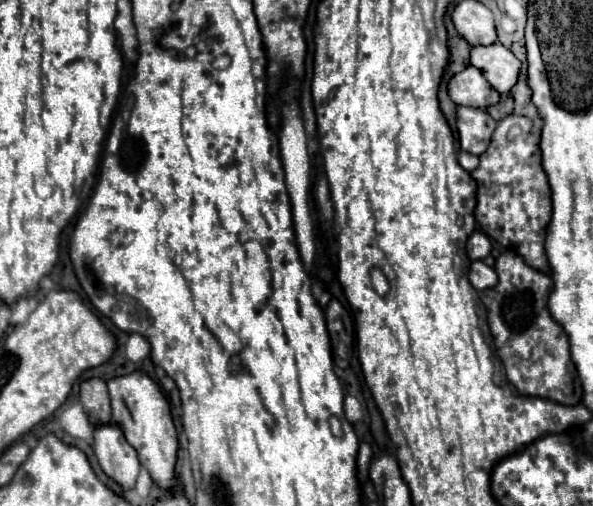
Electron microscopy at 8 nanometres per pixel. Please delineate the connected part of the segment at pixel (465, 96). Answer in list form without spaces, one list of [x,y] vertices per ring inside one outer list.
[[[471,65],[451,79],[449,95],[457,105],[469,105],[477,109],[487,109],[499,101],[499,91],[495,91],[483,73]]]

